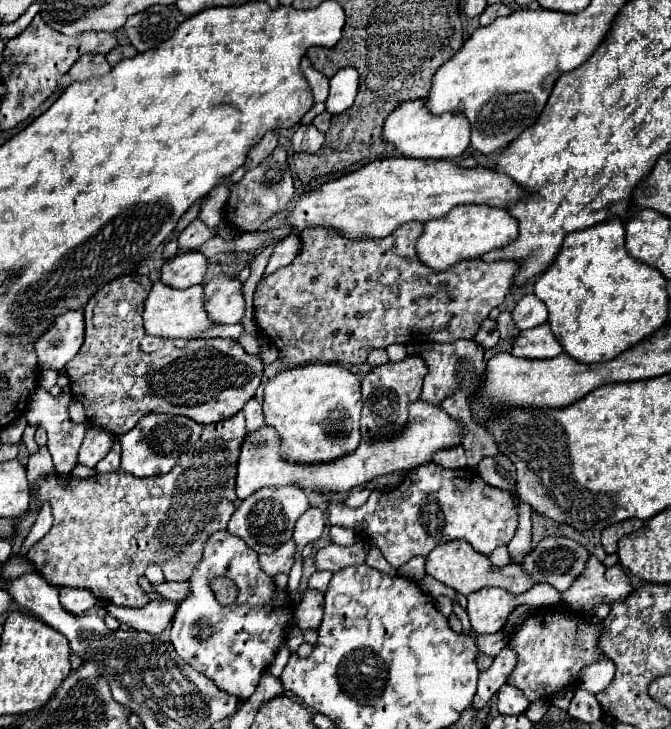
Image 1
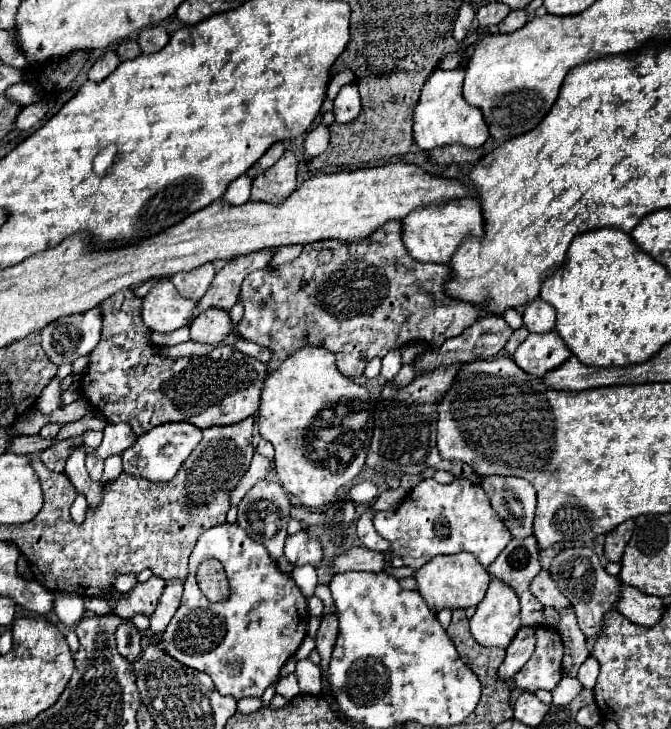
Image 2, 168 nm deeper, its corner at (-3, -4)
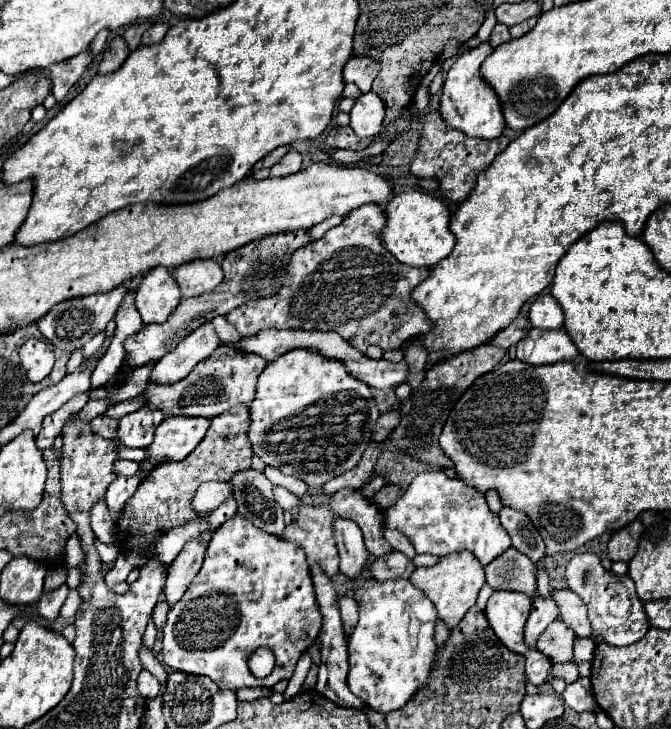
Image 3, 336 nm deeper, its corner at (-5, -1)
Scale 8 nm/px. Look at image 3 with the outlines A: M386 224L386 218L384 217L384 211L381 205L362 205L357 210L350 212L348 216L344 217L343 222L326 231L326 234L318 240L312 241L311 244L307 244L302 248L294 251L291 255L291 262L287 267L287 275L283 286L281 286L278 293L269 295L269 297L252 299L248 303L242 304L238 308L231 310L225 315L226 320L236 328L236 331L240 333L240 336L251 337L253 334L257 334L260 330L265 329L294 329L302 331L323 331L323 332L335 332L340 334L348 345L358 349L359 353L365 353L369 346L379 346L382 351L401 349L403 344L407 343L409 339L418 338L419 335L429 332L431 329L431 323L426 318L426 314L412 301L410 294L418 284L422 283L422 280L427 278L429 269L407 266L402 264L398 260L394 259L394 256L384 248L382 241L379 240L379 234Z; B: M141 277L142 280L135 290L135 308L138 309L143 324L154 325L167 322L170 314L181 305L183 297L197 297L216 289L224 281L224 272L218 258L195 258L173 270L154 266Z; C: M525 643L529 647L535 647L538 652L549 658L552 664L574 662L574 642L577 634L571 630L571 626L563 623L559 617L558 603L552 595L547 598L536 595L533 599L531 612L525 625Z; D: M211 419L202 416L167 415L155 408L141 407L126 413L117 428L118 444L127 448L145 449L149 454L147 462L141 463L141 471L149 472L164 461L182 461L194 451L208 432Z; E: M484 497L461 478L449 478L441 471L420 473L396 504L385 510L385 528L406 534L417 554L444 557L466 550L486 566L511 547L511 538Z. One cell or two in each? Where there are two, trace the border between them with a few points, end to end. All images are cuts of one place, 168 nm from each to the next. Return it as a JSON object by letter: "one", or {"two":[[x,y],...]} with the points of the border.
{"A":"one","B":{"two":[[171,270],[170,273],[173,280],[183,296]]},"C":{"two":[[559,617],[537,636],[535,647]]},"D":{"two":[[165,416],[155,429],[153,439],[144,448]]},"E":"one"}

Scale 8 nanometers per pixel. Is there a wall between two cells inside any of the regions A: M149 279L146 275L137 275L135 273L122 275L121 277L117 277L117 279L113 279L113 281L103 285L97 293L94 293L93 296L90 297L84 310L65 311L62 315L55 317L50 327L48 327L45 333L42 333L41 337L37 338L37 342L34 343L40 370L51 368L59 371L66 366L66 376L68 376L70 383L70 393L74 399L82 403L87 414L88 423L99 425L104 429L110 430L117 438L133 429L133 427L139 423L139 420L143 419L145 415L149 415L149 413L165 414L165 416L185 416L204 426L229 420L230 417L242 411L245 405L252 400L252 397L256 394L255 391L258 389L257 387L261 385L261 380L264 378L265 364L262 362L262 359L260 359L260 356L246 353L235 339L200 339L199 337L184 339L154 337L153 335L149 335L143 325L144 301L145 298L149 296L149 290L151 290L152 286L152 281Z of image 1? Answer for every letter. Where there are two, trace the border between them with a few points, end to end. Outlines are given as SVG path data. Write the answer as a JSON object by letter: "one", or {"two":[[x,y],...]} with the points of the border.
{"A":{"two":[[84,310],[83,342],[66,365]]}}

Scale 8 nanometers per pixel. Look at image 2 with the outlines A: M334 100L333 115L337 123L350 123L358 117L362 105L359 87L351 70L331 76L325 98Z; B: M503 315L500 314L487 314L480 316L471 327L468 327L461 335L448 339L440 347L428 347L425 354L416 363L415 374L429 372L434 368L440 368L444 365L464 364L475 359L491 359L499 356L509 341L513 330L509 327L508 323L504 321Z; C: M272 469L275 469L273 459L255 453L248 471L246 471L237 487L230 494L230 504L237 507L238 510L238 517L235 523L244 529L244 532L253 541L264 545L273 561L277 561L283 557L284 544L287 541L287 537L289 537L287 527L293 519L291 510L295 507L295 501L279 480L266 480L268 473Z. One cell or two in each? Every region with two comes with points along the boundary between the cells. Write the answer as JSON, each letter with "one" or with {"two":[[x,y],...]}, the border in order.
{"A":{"two":[[354,80],[347,82],[332,99]]},"B":"one","C":{"two":[[265,480],[259,480],[244,495],[237,506]]}}

